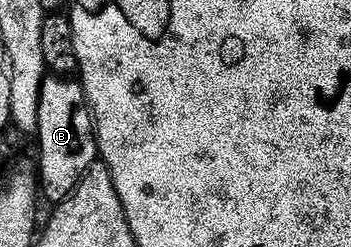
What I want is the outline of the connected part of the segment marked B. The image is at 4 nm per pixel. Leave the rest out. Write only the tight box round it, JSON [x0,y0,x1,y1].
[35,75,98,202]

